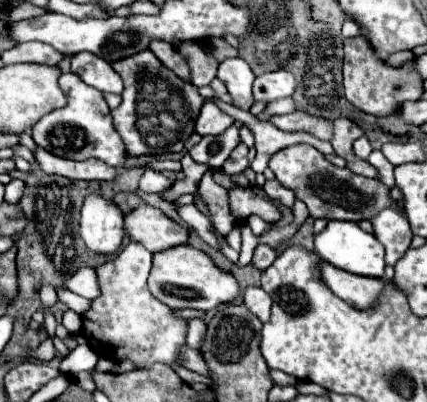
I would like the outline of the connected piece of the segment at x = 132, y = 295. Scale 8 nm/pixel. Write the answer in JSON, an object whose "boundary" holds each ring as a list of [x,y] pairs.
{"boundary":[[[128,243],[118,257],[96,267],[100,297],[92,299],[90,309],[82,313],[82,335],[96,349],[100,357],[108,357],[116,363],[132,361],[136,369],[150,369],[154,363],[182,365],[180,349],[186,345],[188,319],[174,315],[158,301],[146,285],[152,269],[152,253],[138,243]]]}

